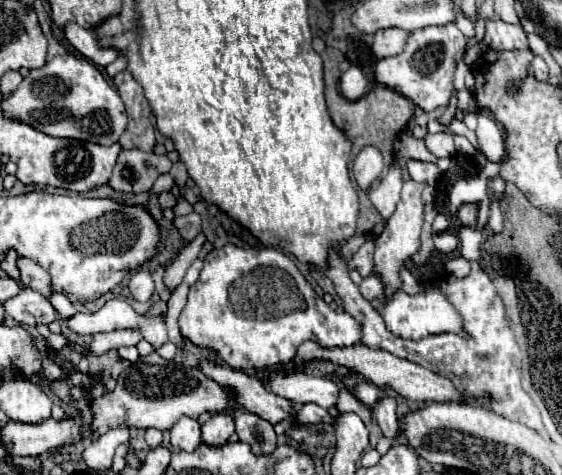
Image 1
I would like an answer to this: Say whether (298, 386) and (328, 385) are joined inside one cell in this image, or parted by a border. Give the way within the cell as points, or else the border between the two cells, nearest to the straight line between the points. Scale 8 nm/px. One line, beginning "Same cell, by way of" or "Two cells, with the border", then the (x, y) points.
Same cell, by way of (313, 384)

